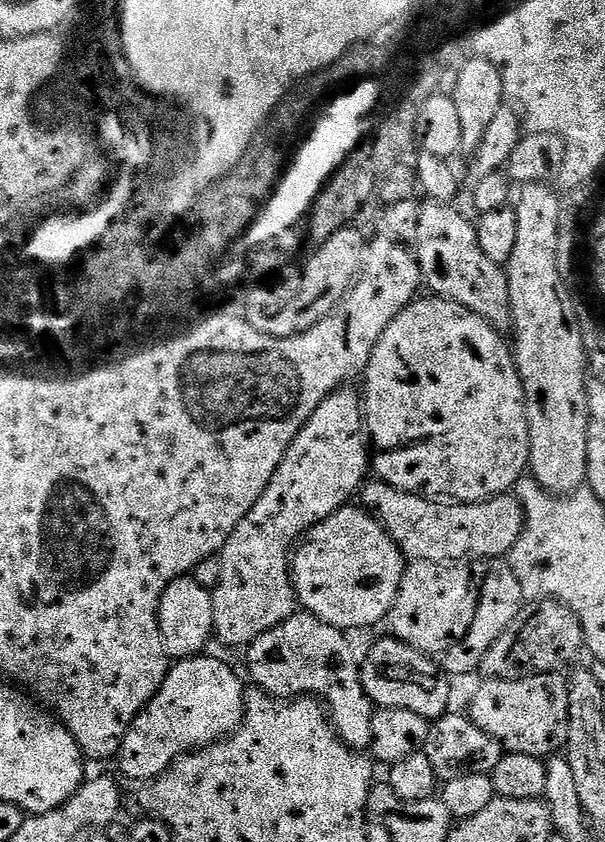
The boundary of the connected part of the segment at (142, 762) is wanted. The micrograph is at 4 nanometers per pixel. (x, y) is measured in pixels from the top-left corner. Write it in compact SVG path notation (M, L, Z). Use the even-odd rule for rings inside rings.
M209 654L191 656L188 660L173 663L168 669L168 676L156 691L156 697L138 714L138 718L130 726L126 738L120 747L118 763L120 772L128 780L144 780L151 782L168 771L181 756L208 745L231 737L244 720L246 691L240 676L224 660L215 660Z

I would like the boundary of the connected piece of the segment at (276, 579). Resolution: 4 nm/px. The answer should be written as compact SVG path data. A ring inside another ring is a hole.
M345 386L336 389L326 397L322 406L314 410L294 442L286 450L270 486L254 504L254 510L238 522L234 534L224 543L224 548L218 553L222 566L220 584L212 592L214 606L214 632L224 644L232 648L247 649L262 634L286 622L298 611L296 588L292 585L291 559L298 541L312 527L320 524L328 516L333 516L339 508L345 507L348 500L359 493L366 477L370 472L370 444L362 435L366 425L362 396L359 391L351 392L351 387Z

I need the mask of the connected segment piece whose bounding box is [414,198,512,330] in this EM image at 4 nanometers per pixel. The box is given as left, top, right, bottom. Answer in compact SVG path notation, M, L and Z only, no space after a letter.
M425 199L419 205L417 228L414 235L414 251L420 267L421 281L433 297L453 300L458 306L466 306L478 318L497 330L512 328L510 288L507 274L501 265L490 262L478 246L476 225L467 220L451 203Z

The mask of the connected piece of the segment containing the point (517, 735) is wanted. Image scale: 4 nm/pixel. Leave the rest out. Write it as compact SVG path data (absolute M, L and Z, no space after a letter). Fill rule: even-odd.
M556 674L531 676L521 680L485 679L483 681L484 696L477 696L474 691L471 693L470 718L475 723L480 720L480 708L488 704L488 708L484 708L484 712L488 712L488 724L484 724L481 730L491 736L499 737L508 752L530 754L541 758L555 757L565 747L568 738L568 689L562 686L562 680L560 684L560 679L561 677Z

